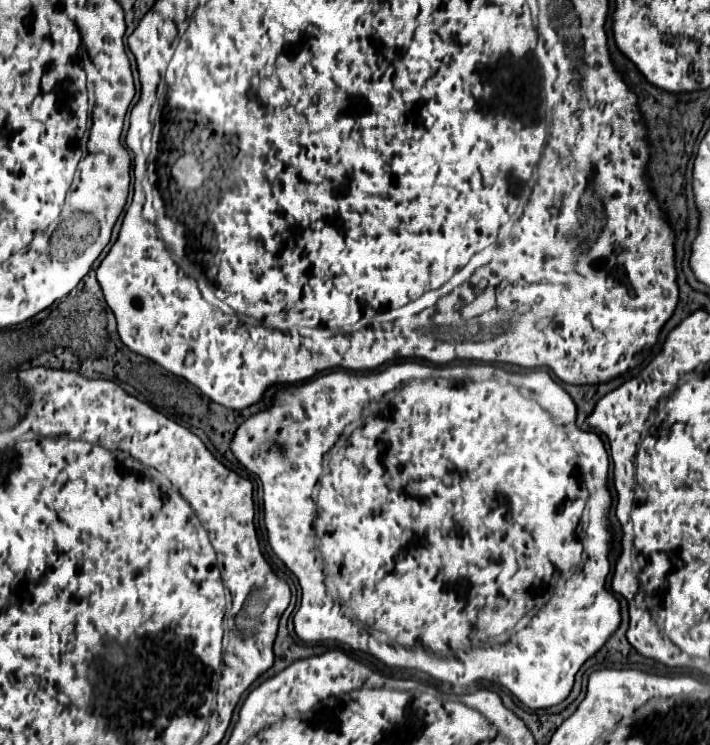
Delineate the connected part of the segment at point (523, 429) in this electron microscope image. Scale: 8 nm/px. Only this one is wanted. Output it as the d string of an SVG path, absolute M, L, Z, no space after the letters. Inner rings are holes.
M467 361L437 367L405 362L405 364L389 364L385 372L363 374L337 368L330 370L329 374L309 380L303 386L281 390L275 398L275 404L269 410L251 416L239 426L231 442L231 450L249 472L259 476L263 484L265 528L269 544L301 584L303 592L301 608L293 618L297 636L307 644L337 640L349 644L352 650L373 654L387 666L393 666L395 669L423 670L429 676L453 686L469 686L480 681L491 682L503 690L507 689L512 696L517 696L527 708L533 710L549 708L563 702L573 688L575 674L579 672L579 668L607 642L607 638L617 630L621 622L619 602L605 588L605 578L611 570L607 558L609 556L607 514L609 514L611 494L605 488L609 474L609 460L601 438L597 434L583 432L575 426L575 414L577 410L571 396L563 390L558 381L551 378L549 368L526 369L511 364ZM391 390L397 390L393 406L381 412L383 418L387 420L387 432L379 440L365 440L363 446L349 446L345 454L333 456L329 462L330 472L328 466L323 466L323 458L335 446L335 442L343 434L343 428L359 420L365 406L369 406L371 402L379 402ZM579 454L587 456L581 458L583 478L577 464Z

